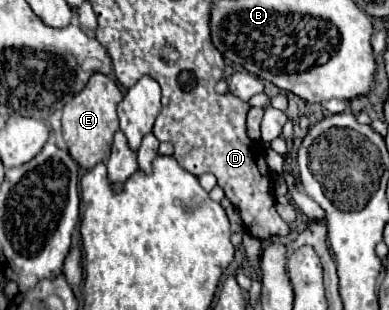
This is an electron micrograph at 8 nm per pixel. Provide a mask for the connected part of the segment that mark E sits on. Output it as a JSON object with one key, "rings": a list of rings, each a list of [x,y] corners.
{"rings":[[[93,74],[87,82],[87,86],[73,96],[69,104],[63,106],[63,138],[67,142],[69,154],[73,160],[85,168],[91,170],[99,162],[109,160],[111,144],[113,144],[113,134],[119,130],[119,120],[117,120],[117,104],[123,100],[121,90],[117,88],[115,80],[107,74]]]}

